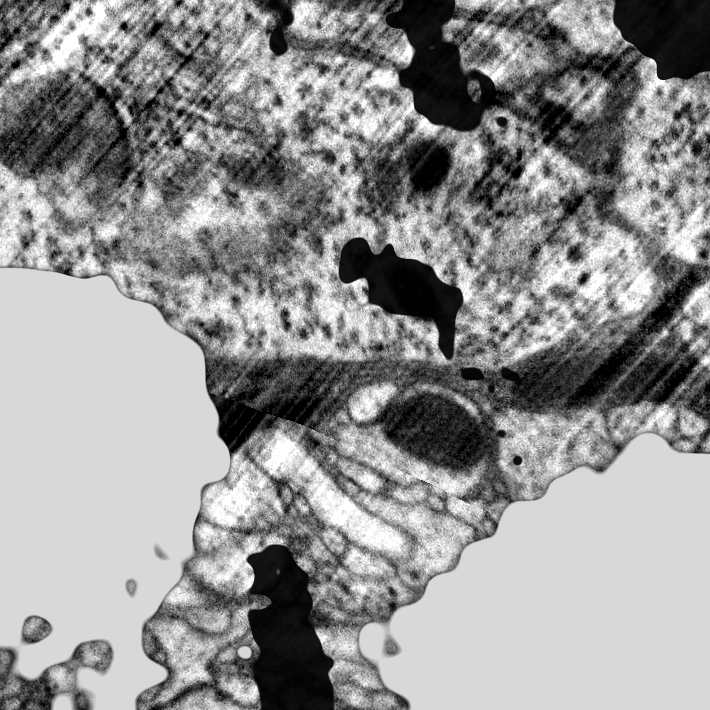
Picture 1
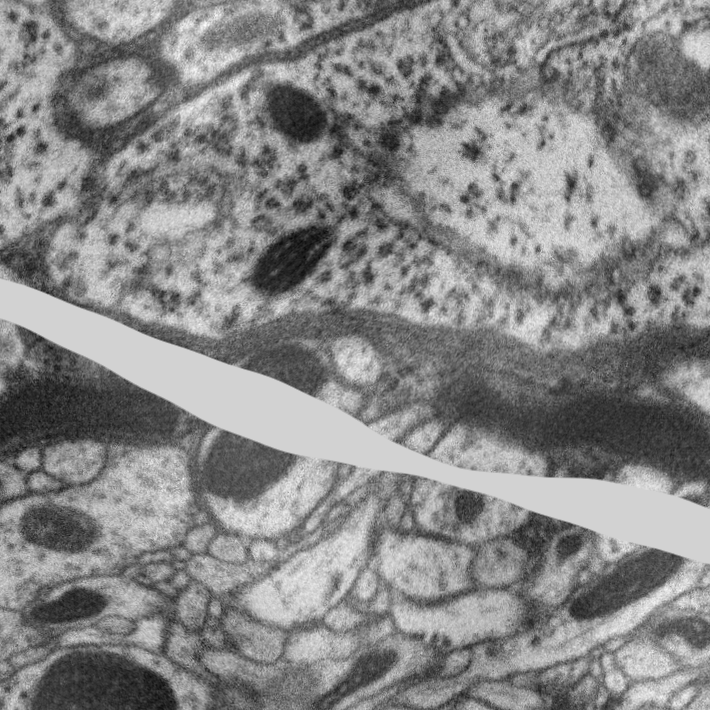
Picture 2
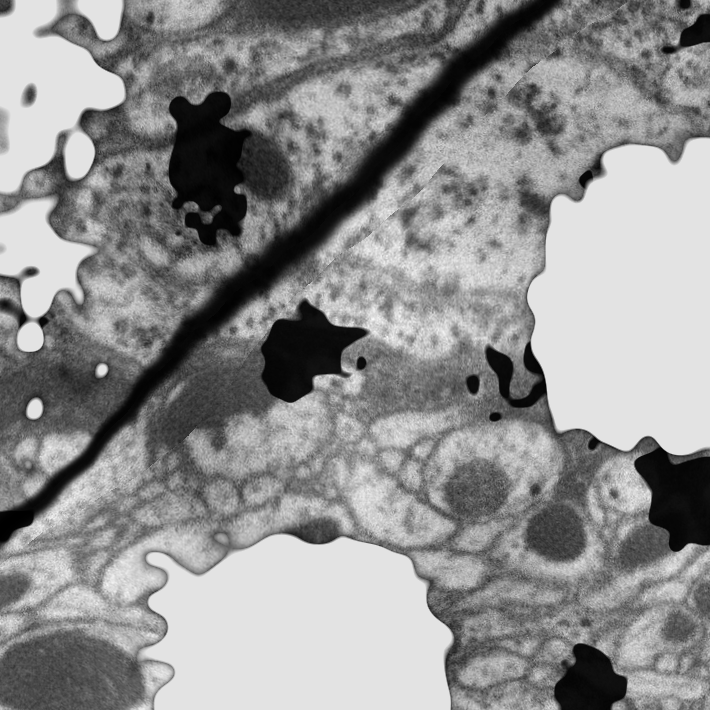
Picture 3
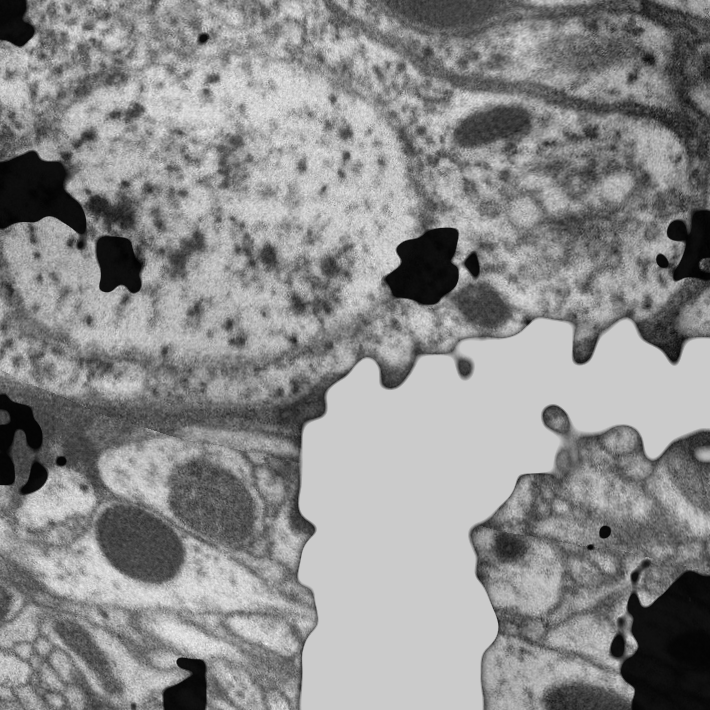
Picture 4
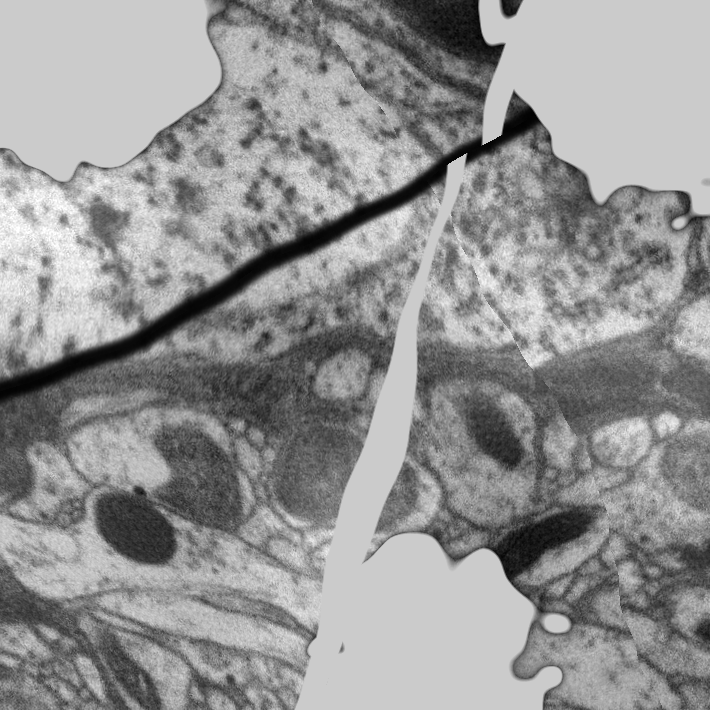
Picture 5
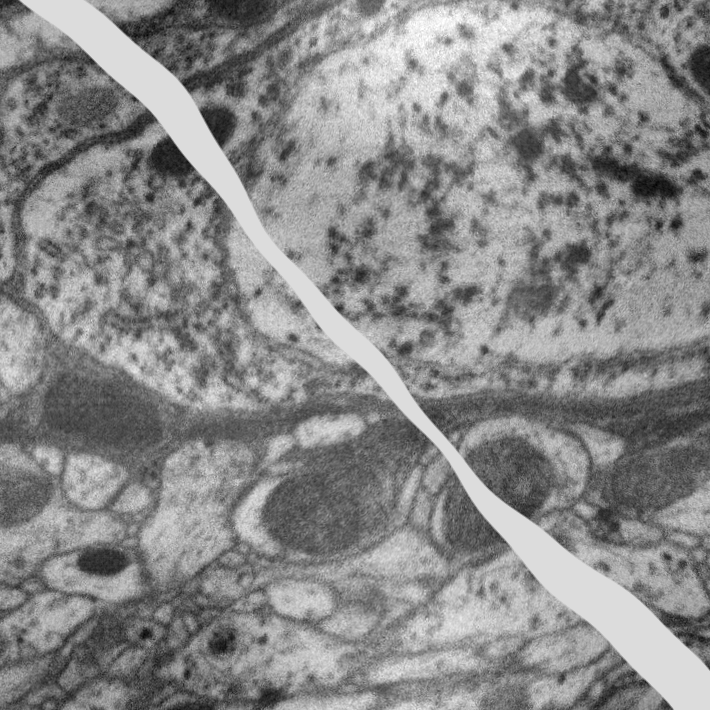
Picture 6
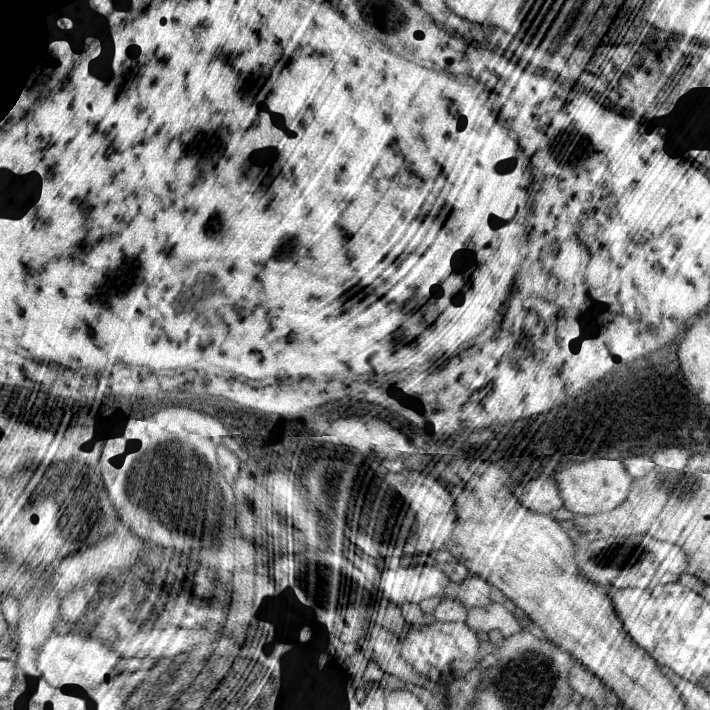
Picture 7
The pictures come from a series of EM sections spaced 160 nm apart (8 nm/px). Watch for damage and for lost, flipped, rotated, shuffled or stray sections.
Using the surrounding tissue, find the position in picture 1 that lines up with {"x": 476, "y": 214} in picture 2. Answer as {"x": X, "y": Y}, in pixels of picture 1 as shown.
{"x": 288, "y": 259}

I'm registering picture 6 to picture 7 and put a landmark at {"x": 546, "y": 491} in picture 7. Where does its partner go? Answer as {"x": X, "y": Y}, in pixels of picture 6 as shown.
{"x": 135, "y": 492}

